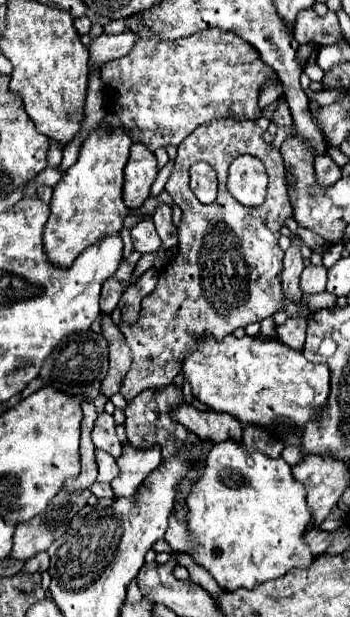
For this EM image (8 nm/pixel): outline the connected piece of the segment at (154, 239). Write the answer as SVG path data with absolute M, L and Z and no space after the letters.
M151 219L137 223L131 229L131 237L133 237L135 251L139 251L139 253L159 253L163 249L163 241L159 239Z

